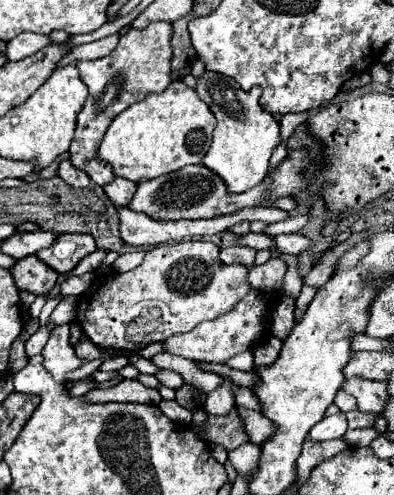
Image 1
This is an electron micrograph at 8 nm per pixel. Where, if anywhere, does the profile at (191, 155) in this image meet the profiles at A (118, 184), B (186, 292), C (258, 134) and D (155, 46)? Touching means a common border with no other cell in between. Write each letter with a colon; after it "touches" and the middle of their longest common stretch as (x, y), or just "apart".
A: touches (126, 179)
B: apart
C: touches (214, 117)
D: touches (114, 118)

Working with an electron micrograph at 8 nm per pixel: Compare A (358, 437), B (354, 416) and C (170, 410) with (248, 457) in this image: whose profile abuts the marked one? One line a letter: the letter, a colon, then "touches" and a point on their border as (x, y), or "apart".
A: apart
B: apart
C: apart

